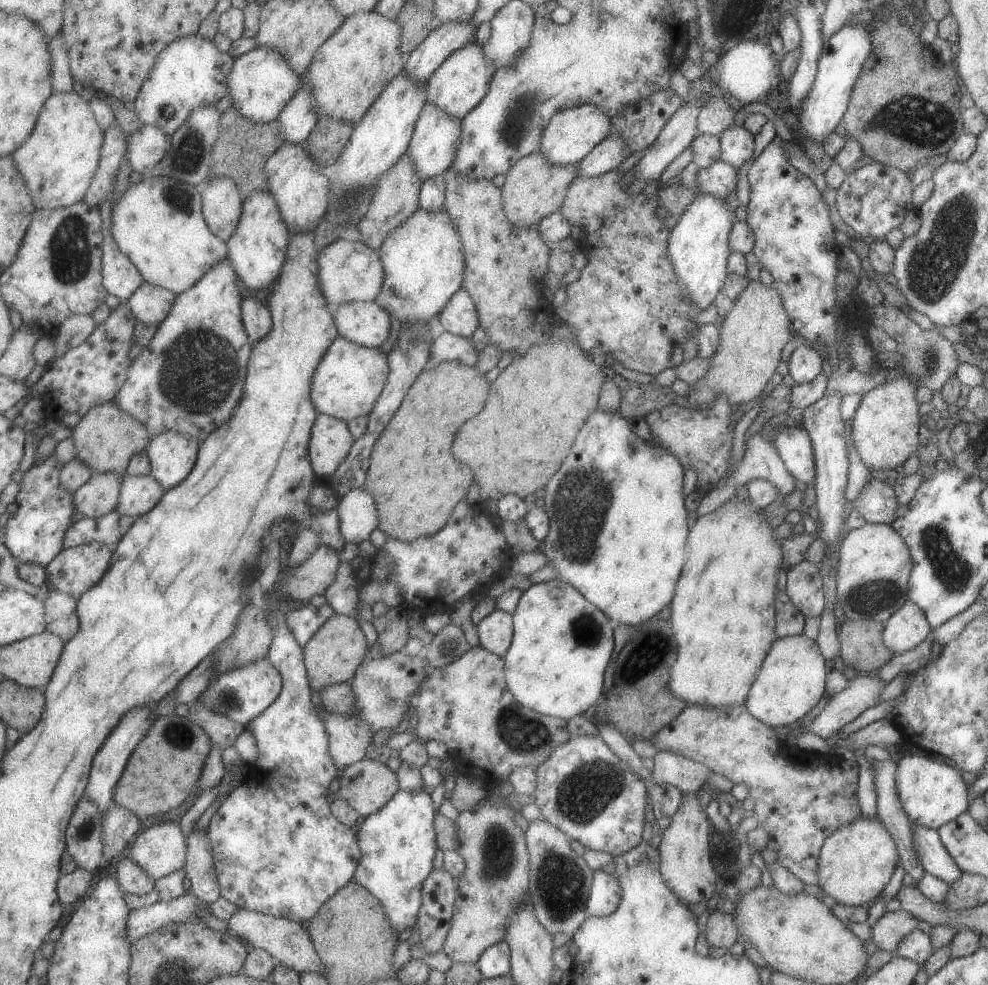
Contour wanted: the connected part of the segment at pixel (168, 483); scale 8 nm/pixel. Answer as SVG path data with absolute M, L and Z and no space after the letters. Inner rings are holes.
M168 430L153 439L149 446L153 474L167 491L180 486L194 472L201 453L201 441Z

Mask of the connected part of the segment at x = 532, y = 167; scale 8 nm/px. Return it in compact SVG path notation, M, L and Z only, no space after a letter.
M538 152L524 157L507 174L507 180L503 187L506 212L510 220L516 226L536 227L544 218L554 213L562 213L568 193L579 177L578 164L562 166L562 164L552 164L544 152Z

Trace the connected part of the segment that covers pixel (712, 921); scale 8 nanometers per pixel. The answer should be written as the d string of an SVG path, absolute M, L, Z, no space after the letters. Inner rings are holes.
M712 910L707 921L706 930L709 946L730 949L740 941L738 929L731 913Z

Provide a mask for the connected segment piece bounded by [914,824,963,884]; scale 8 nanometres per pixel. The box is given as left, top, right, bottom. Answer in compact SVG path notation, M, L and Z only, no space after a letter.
M914 824L914 848L926 873L933 874L948 884L960 880L963 871L956 866L954 858L942 844L937 830Z

